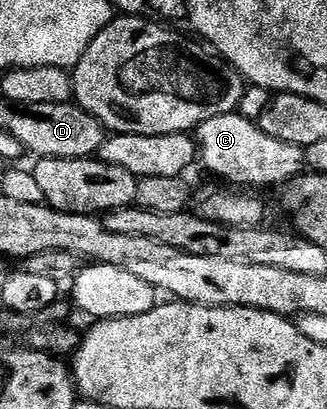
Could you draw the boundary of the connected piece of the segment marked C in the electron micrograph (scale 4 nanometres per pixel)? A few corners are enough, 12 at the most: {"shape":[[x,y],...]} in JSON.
{"shape":[[239,113],[195,138],[200,166],[238,188],[280,188],[305,148],[267,137]]}

